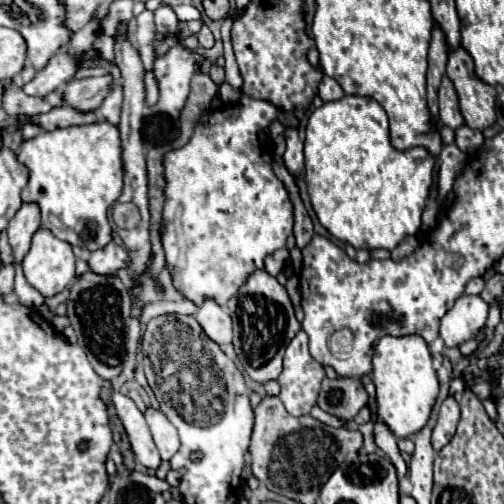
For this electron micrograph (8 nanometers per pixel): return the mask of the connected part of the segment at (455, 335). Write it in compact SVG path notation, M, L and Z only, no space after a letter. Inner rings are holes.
M461 295L441 319L439 335L447 347L459 347L463 341L471 339L487 321L485 305L483 305L483 311L479 313L477 307L467 305L467 297L473 297L473 295Z

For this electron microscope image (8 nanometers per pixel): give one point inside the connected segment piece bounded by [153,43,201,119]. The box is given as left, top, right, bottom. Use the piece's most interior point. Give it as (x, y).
(174, 71)

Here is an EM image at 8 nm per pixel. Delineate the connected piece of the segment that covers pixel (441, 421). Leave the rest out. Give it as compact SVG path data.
M447 397L441 403L437 423L435 423L433 435L431 435L431 445L433 445L435 453L439 453L449 443L449 439L455 435L457 423L459 423L459 405L453 397Z

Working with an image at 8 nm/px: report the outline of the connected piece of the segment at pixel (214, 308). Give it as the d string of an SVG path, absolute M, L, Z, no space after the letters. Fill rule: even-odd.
M205 301L197 313L195 313L195 319L199 321L199 325L203 327L205 335L209 339L213 339L217 345L225 345L225 343L231 343L231 335L233 335L233 329L231 329L231 315L225 307L213 303L213 301Z

